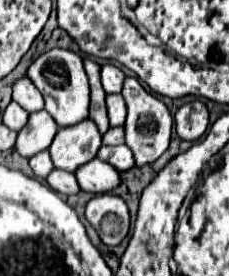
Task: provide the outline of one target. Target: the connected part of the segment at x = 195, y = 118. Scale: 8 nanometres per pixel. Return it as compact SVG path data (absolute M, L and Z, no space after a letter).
M201 101L185 103L175 113L175 129L183 141L197 141L209 127L209 111Z

